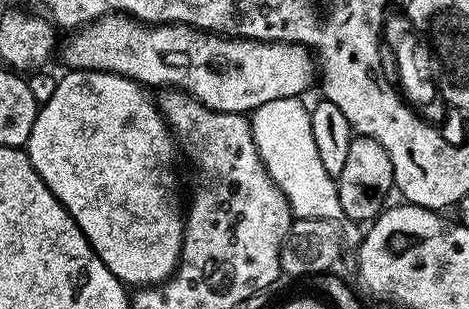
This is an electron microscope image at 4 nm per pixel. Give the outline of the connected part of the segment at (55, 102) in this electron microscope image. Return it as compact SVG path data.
M69 70L68 75L60 75L56 81L56 88L54 89L54 97L50 97L50 101L46 101L37 110L36 120L34 121L34 129L30 129L30 137L26 144L26 150L28 152L28 159L34 165L34 169L38 173L38 177L42 177L42 181L50 189L50 193L54 193L54 197L58 202L60 202L65 209L70 213L70 217L74 217L74 221L78 225L78 229L82 229L82 233L88 238L88 243L95 249L98 253L98 257L108 268L110 273L114 273L114 277L118 277L120 282L125 285L131 285L133 288L139 289L141 287L151 287L153 285L159 285L165 283L175 273L176 267L180 263L180 254L182 253L182 245L184 244L184 221L186 218L185 208L182 206L182 199L176 196L176 175L172 172L172 158L178 155L178 147L172 138L172 133L168 129L168 124L164 122L164 119L160 115L160 109L156 106L155 98L141 84L137 83L135 79L128 79L124 75L115 75L113 71L74 71Z

